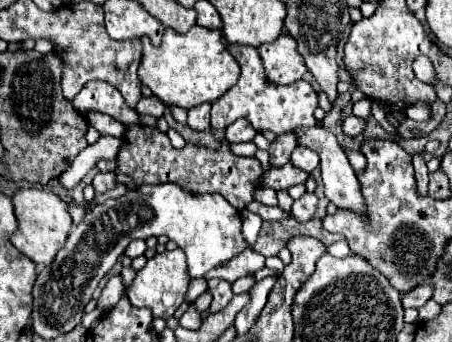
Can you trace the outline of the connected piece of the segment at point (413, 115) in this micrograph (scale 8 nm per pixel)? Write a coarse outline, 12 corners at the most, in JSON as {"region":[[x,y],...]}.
{"region":[[413,104],[405,108],[411,120],[429,120],[430,108],[427,104]]}

